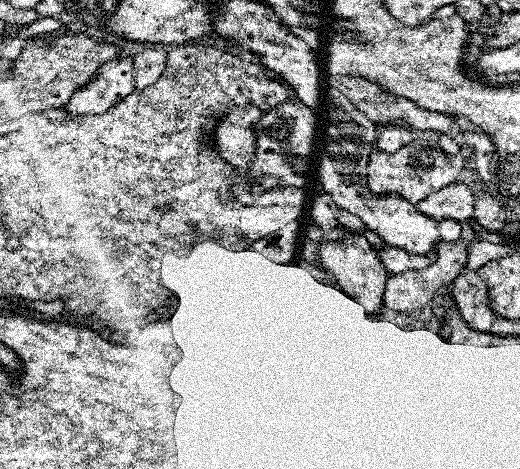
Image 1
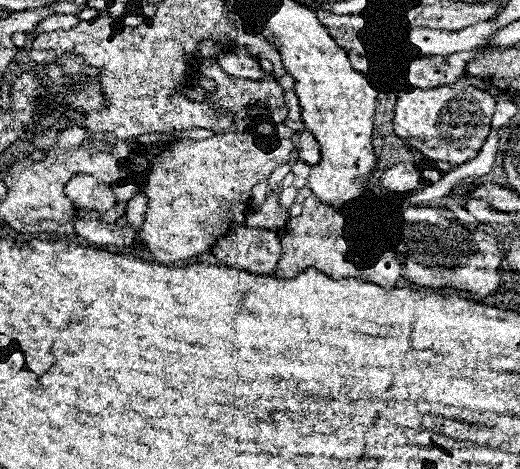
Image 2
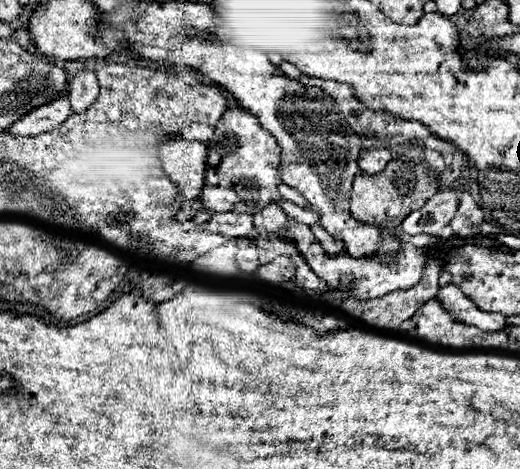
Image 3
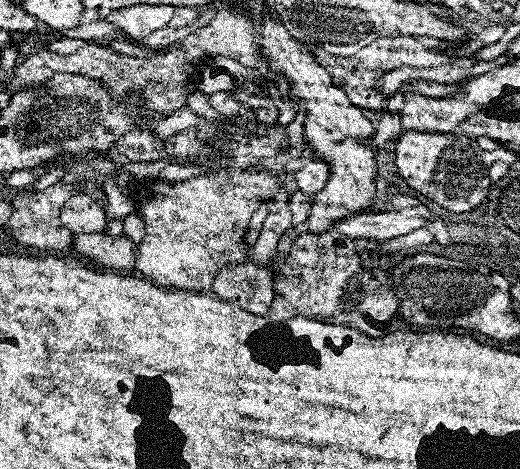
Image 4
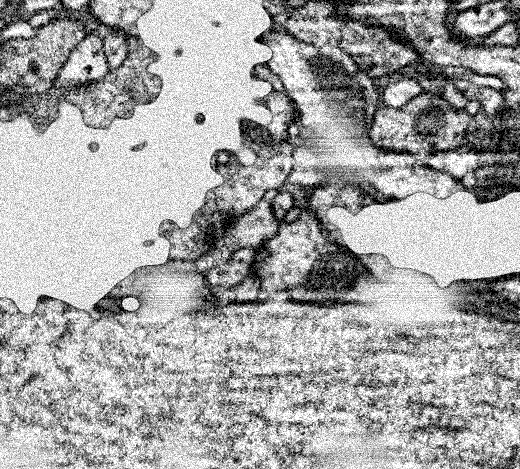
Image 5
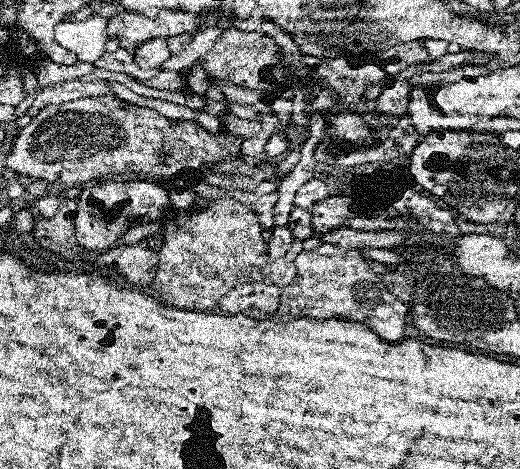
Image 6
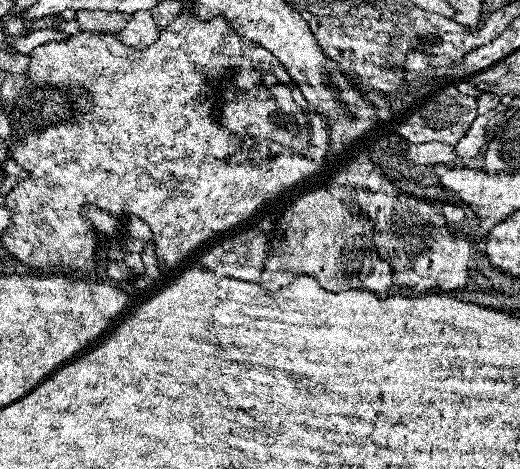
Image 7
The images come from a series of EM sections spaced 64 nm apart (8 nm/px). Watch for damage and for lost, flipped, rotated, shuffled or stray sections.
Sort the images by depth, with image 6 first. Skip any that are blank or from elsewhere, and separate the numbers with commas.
6, 4, 2, 7, 5, 1, 3

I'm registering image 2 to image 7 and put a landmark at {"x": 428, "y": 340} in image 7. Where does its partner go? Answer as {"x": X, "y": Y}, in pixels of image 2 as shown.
{"x": 440, "y": 341}

